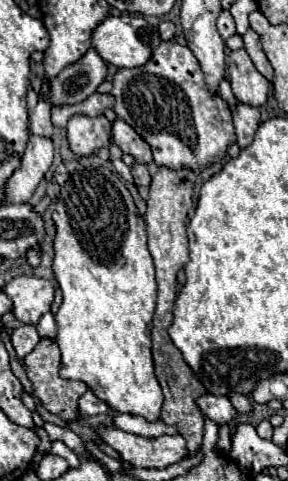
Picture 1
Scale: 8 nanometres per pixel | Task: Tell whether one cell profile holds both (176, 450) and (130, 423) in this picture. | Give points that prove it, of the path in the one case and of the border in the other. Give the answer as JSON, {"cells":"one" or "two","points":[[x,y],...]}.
{"cells":"two","points":[[110,426],[127,433],[140,435],[141,437],[157,438],[163,435],[173,436],[178,434]]}

